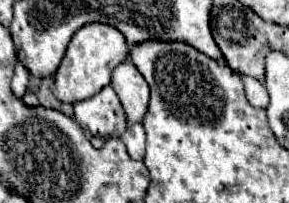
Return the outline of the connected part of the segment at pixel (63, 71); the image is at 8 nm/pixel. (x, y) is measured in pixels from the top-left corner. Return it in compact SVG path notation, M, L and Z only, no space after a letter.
M88 23L82 29L78 29L66 49L66 55L54 73L52 93L62 103L76 103L84 101L92 95L96 95L102 87L110 83L110 67L120 65L128 57L128 45L122 33L110 25L102 23Z

